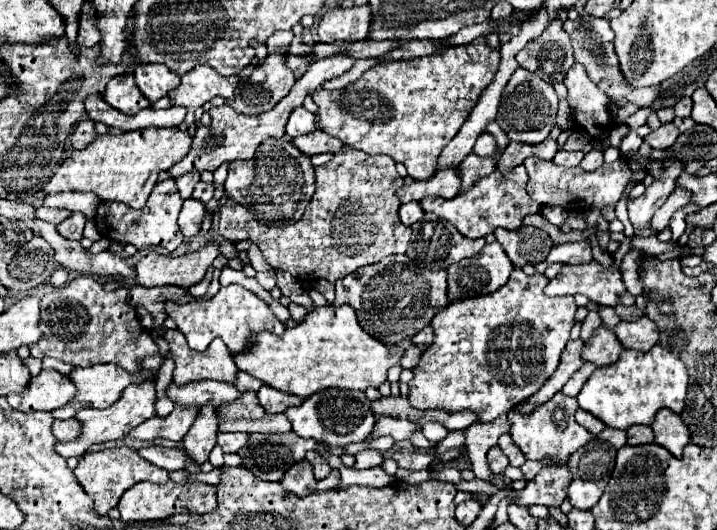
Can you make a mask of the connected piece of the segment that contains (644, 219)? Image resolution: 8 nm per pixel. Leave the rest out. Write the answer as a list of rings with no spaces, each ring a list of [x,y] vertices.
[[[664,158],[664,168],[666,172],[660,178],[656,178],[654,184],[646,188],[646,192],[640,198],[628,202],[628,214],[634,230],[648,230],[654,212],[666,202],[666,198],[676,188],[676,178],[682,172],[682,164],[674,158]]]

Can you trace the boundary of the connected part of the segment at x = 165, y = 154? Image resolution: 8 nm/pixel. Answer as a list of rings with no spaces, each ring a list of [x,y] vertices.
[[[144,128],[122,134],[98,134],[94,144],[72,152],[46,184],[46,194],[56,192],[94,192],[102,200],[118,200],[130,208],[144,208],[158,172],[168,170],[190,152],[192,138],[180,128]]]

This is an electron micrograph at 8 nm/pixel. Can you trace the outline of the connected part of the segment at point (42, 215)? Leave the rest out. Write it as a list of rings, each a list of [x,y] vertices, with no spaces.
[[[40,206],[36,210],[36,216],[40,220],[52,222],[52,224],[60,224],[60,222],[64,222],[70,216],[70,210],[64,210],[64,208],[44,208],[44,206]]]

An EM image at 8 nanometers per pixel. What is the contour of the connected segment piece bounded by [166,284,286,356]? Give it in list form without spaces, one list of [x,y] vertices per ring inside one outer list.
[[[240,284],[222,286],[210,300],[202,298],[198,302],[190,302],[190,304],[176,304],[176,302],[168,300],[166,312],[176,322],[178,330],[186,336],[190,348],[198,350],[198,352],[206,350],[206,346],[212,342],[212,338],[218,336],[228,346],[230,354],[236,356],[236,352],[244,352],[246,348],[250,348],[250,342],[254,340],[254,336],[258,336],[258,332],[282,334],[286,328],[274,316],[272,308],[262,298],[258,298],[254,292],[246,290]]]

